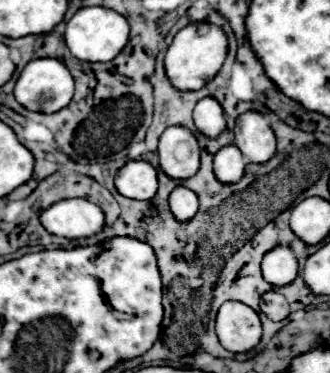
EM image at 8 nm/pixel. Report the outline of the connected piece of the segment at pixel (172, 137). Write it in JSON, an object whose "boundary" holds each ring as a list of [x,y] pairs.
{"boundary":[[[170,125],[160,137],[160,167],[172,179],[188,179],[200,167],[196,137],[182,125]]]}

